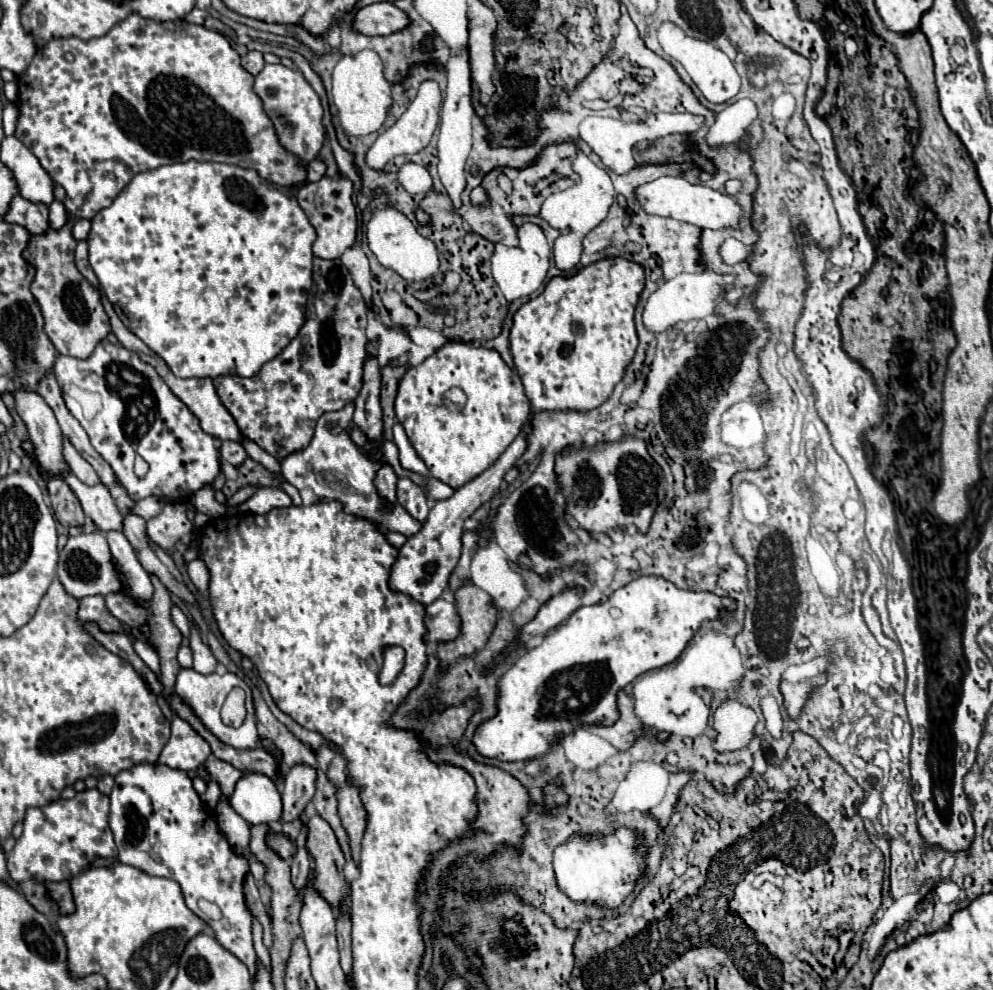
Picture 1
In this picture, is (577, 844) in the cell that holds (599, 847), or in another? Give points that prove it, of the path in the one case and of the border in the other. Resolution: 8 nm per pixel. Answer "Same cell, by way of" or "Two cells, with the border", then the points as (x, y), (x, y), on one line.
Same cell, by way of (588, 849)

